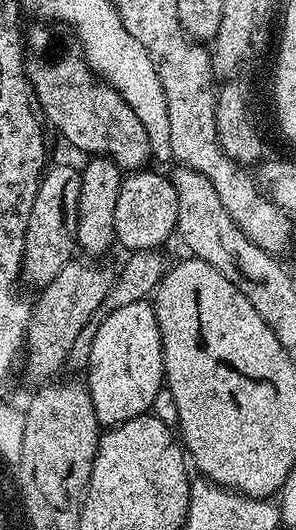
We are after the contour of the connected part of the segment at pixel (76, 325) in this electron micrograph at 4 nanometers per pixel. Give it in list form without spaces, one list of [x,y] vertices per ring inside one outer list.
[[[70,260],[59,271],[59,276],[51,280],[40,291],[41,294],[33,306],[33,318],[29,322],[29,330],[25,333],[25,350],[29,354],[29,374],[33,378],[49,380],[58,369],[64,367],[67,356],[75,344],[83,326],[91,320],[93,314],[101,309],[101,303],[113,285],[115,274],[105,266],[92,266],[92,261]]]

